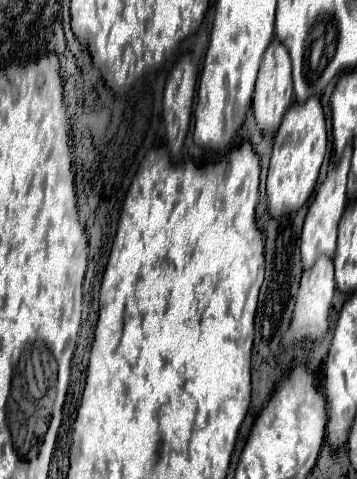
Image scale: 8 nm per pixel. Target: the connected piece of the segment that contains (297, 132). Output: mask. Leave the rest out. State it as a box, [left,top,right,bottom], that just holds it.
[267,96,327,218]

